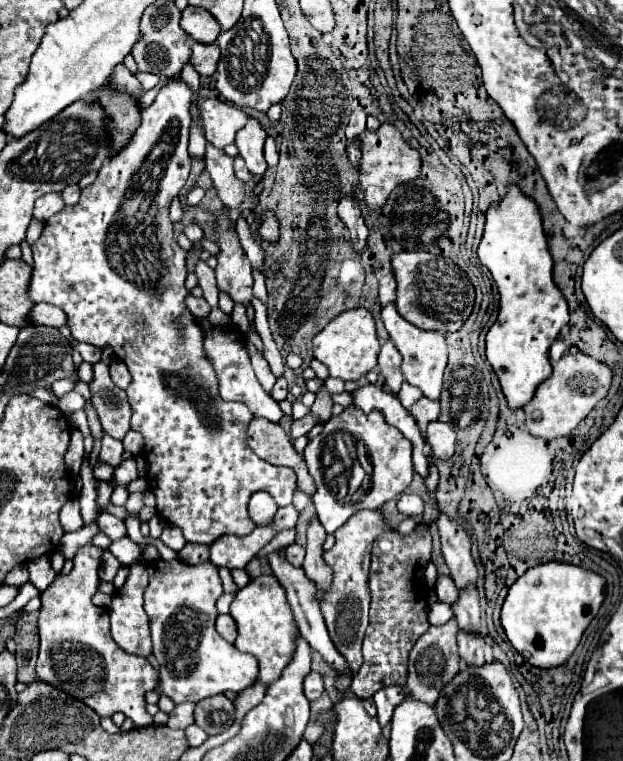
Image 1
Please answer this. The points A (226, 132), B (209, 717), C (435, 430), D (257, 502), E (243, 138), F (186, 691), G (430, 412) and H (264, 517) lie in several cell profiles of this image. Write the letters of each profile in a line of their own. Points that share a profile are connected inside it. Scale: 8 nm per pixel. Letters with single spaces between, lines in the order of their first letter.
A
B
C
D H
E
F
G

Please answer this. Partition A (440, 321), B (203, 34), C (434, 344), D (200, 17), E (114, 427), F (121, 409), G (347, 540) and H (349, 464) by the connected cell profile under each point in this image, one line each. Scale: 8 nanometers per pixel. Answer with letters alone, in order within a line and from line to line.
A
B D
C
E F
G
H

